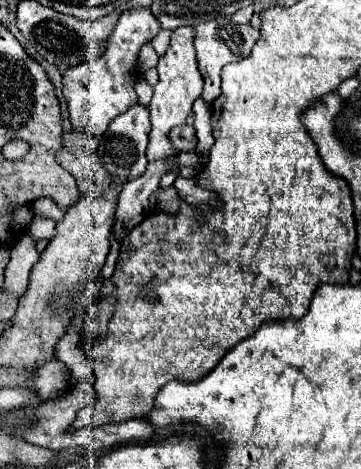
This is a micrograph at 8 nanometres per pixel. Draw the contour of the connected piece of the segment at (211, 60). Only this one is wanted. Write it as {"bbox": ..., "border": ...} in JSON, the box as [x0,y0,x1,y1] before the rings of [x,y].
{"bbox":[194,16,260,104],"border":[[[220,16],[216,20],[204,22],[204,24],[196,24],[196,38],[194,38],[194,48],[196,48],[196,60],[198,60],[198,68],[200,74],[204,78],[204,92],[202,92],[202,100],[212,104],[212,100],[216,100],[216,96],[220,96],[220,72],[226,64],[230,62],[238,62],[242,58],[246,58],[252,52],[252,46],[256,44],[260,32],[258,28],[250,26],[250,24],[234,24],[228,16]]]}

